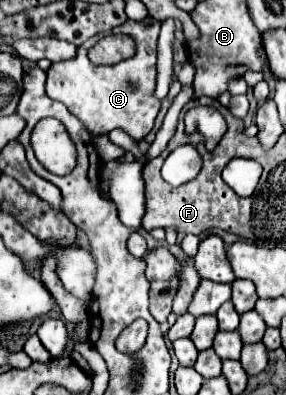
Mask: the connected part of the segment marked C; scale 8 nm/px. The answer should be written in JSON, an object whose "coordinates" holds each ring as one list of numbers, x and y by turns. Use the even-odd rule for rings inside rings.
{"coordinates":[[147,16,141,22,127,20,125,24,115,28,115,32,129,34,135,38,137,52,133,58,127,58,113,66,91,64,91,60,87,58,87,52,102,38,102,35,91,37,83,46,77,48,75,58,51,64,51,68,47,70,47,84,45,84,47,96,51,100,65,104,67,110,73,116,77,116,93,136,107,134,109,130,115,130,115,128,123,128,135,140,145,138,151,132,161,106,161,100,153,96,155,76,157,76,155,46,157,46,159,28,161,28,161,22,151,16]]}

